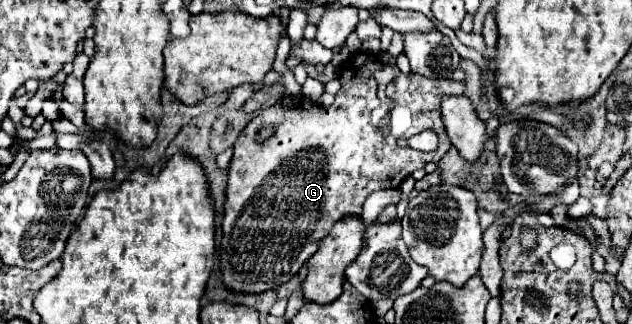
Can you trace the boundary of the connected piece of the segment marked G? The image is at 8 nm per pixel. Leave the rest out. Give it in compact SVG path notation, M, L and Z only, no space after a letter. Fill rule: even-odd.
M360 51L354 53L342 67L340 67L340 77L338 81L342 83L342 89L336 93L336 99L330 107L318 107L312 105L312 101L308 97L294 97L294 99L282 99L266 109L262 109L250 123L248 127L240 133L240 139L234 143L234 155L228 167L228 191L226 191L226 209L224 209L224 221L222 221L222 253L220 253L220 271L222 271L222 279L224 285L232 291L240 291L240 293L262 293L268 289L276 289L278 285L286 283L294 273L300 271L300 267L318 251L318 243L328 235L328 231L334 227L334 223L346 215L360 215L362 213L362 203L366 201L366 197L374 191L382 191L382 189L398 189L400 183L412 175L412 171L422 169L428 161L438 163L442 159L442 155L450 149L450 139L444 133L444 121L440 115L440 103L444 99L444 95L462 95L464 93L464 81L452 81L452 79L426 79L426 77L416 77L414 73L404 75L398 65L386 65L382 61L376 61L374 55ZM264 125L272 125L274 133L272 137L258 141L258 127ZM424 129L434 129L440 137L440 145L434 153L422 153L416 151L412 147L398 147L398 139L408 139L418 135Z

